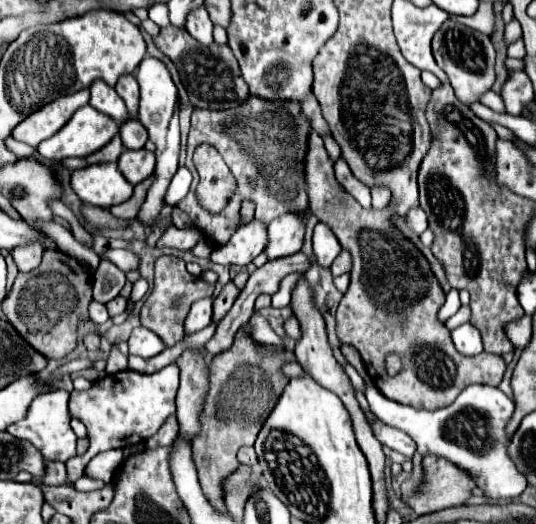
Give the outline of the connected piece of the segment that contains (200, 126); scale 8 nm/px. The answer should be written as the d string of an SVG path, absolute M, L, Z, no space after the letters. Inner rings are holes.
M249 97L239 107L225 111L195 109L191 117L185 161L187 169L193 173L193 183L189 193L185 195L185 199L177 203L177 207L183 209L183 213L191 217L193 227L197 227L215 245L225 245L231 233L243 225L239 217L239 207L243 199L255 201L255 219L263 223L271 223L275 217L281 217L283 213L295 213L303 219L309 219L311 211L307 205L305 157L311 131L311 121L303 113L299 101L267 101L261 97ZM199 143L209 143L215 149L231 149L231 153L225 153L225 161L231 165L231 173L237 175L239 193L231 197L229 209L223 209L219 215L209 215L205 209L201 209L201 205L195 199L197 171L191 157ZM249 181L255 181L255 185L251 185Z

